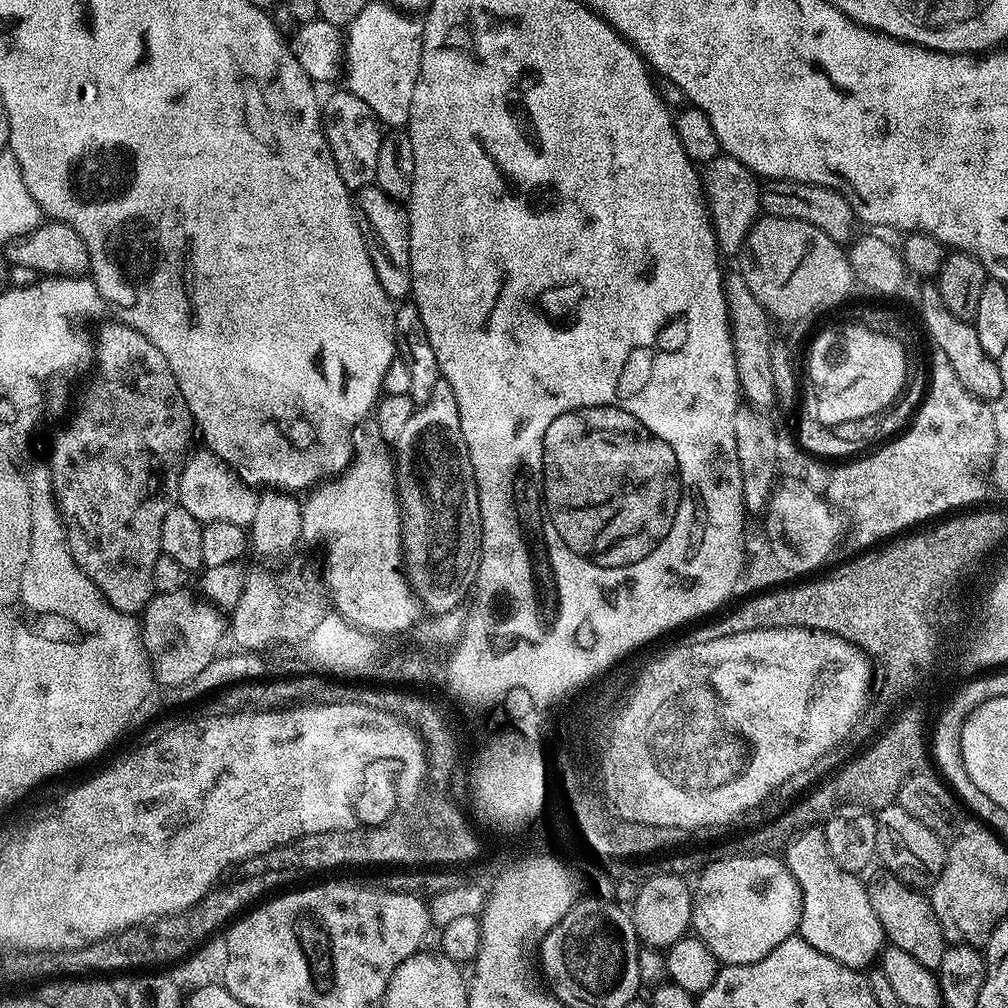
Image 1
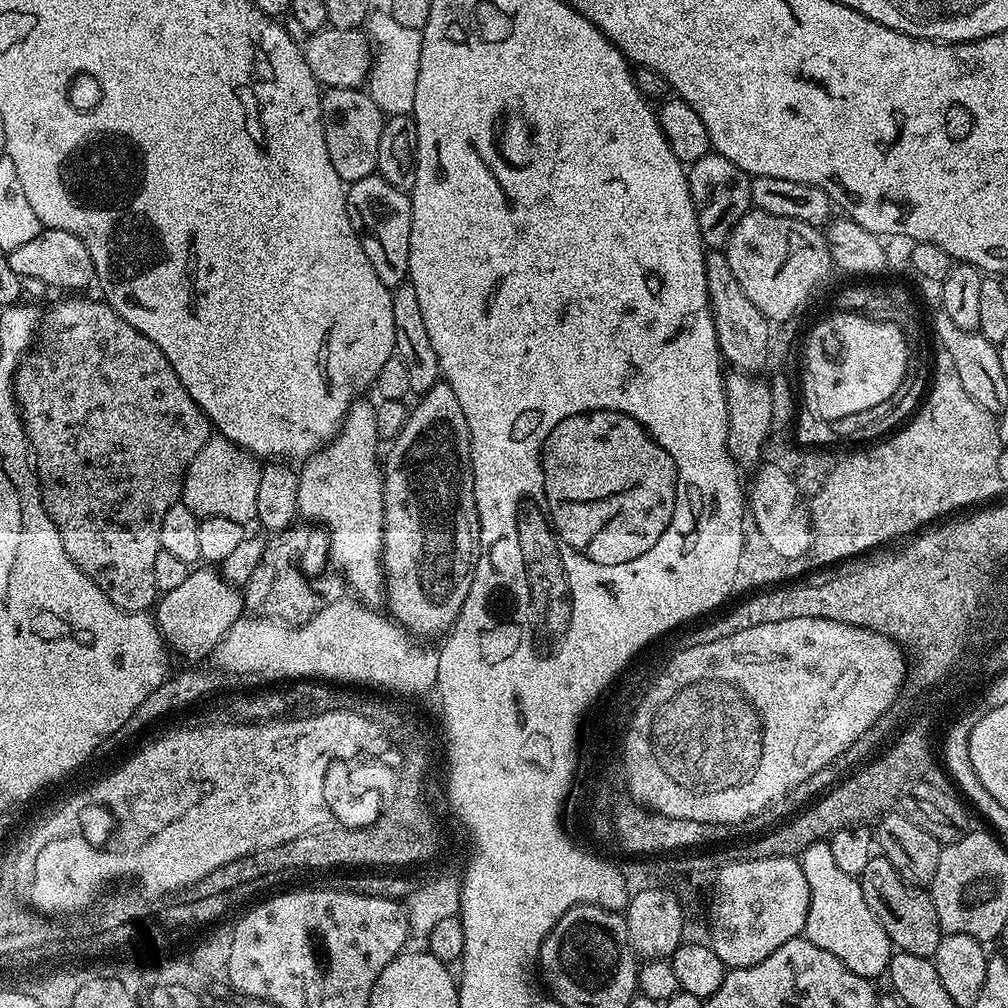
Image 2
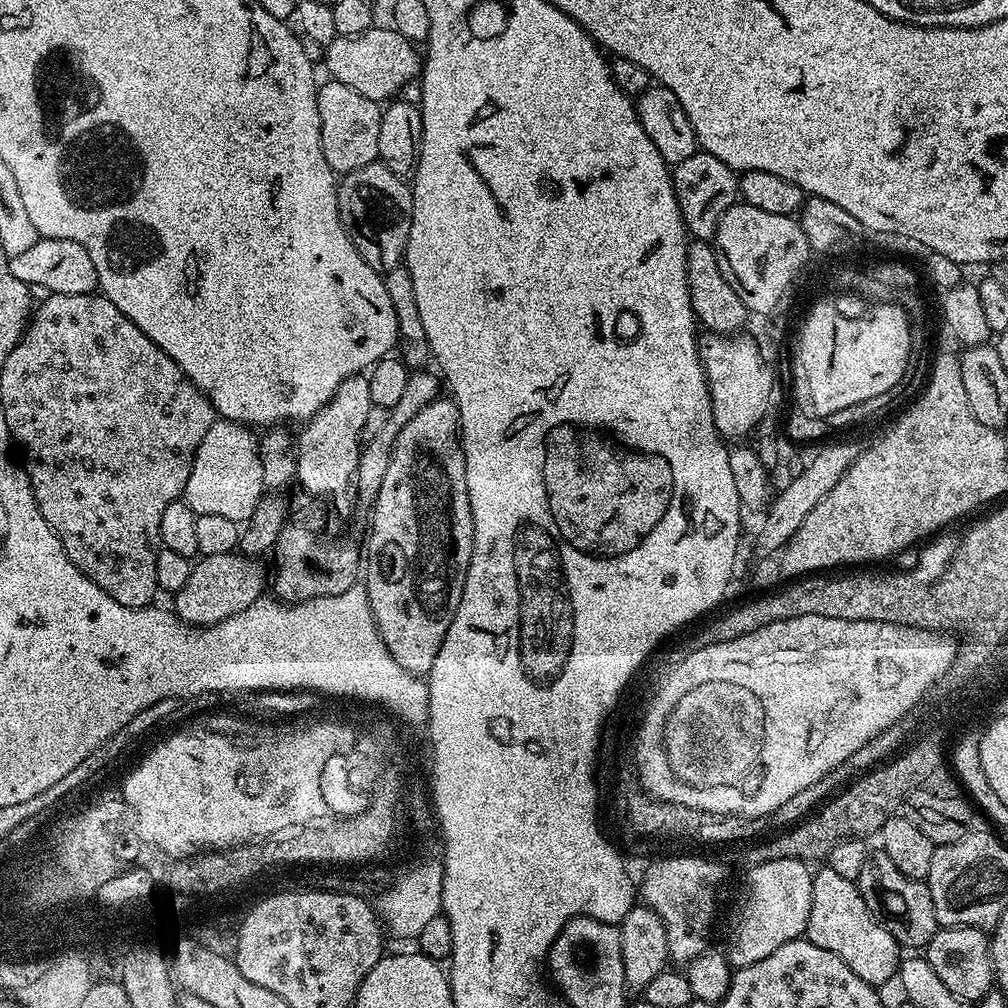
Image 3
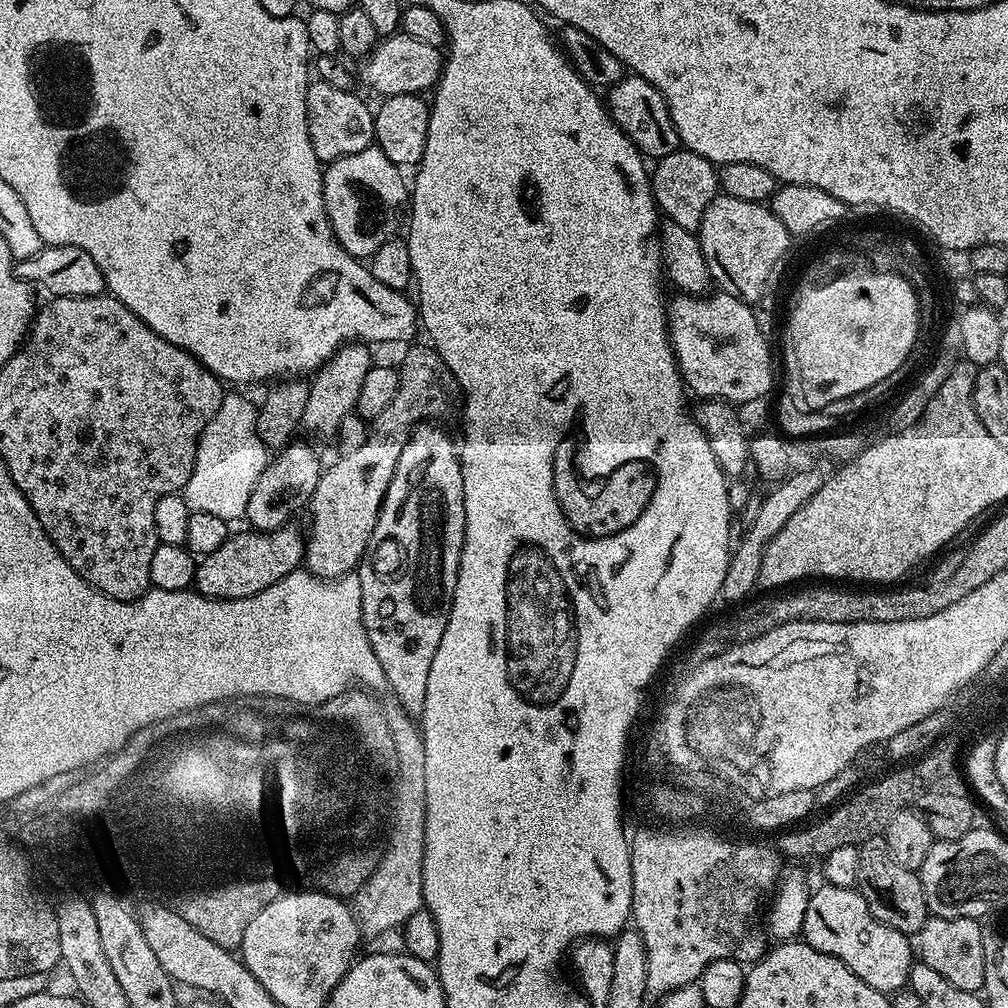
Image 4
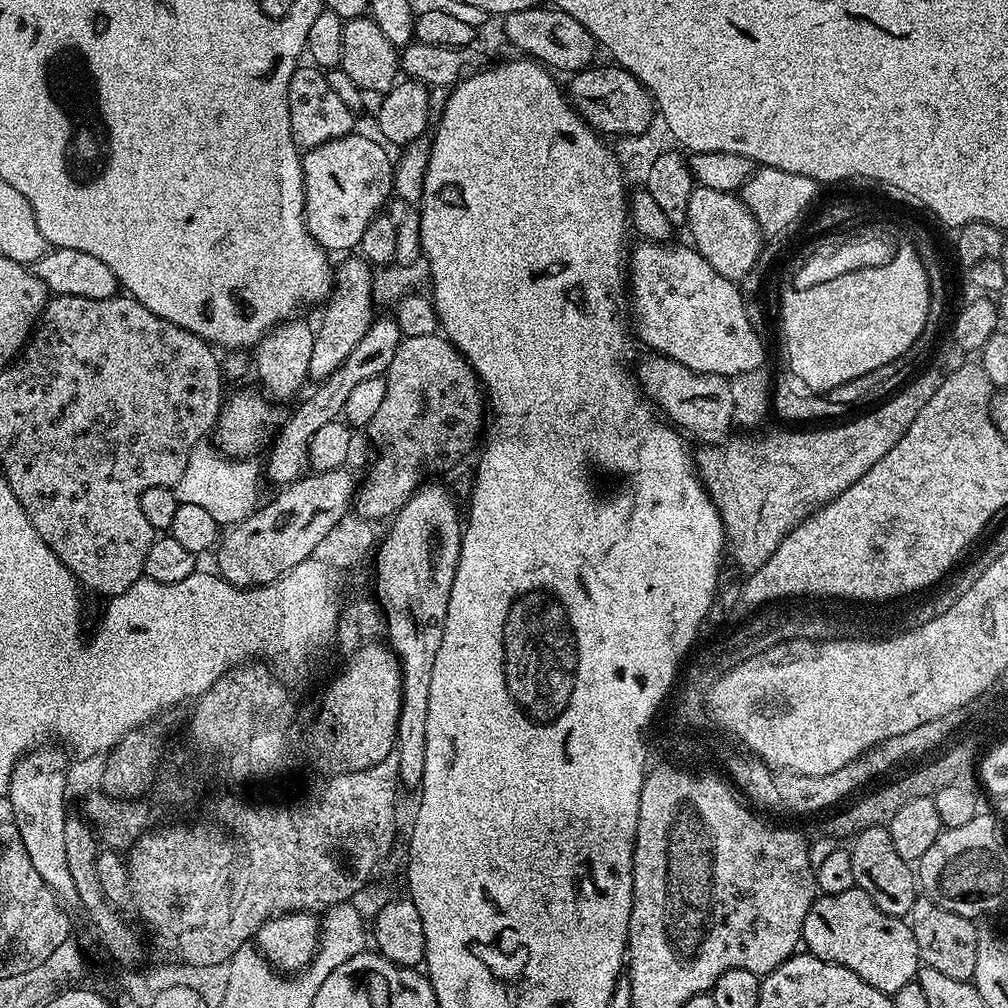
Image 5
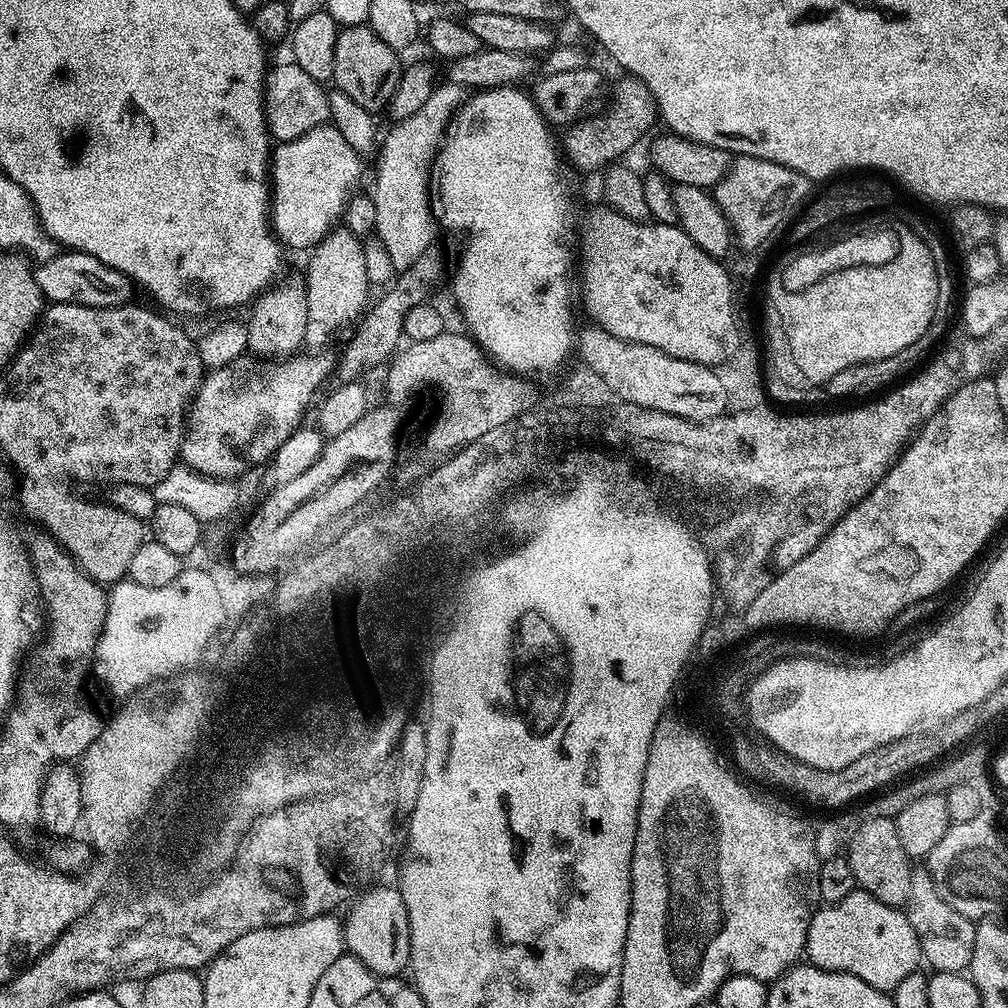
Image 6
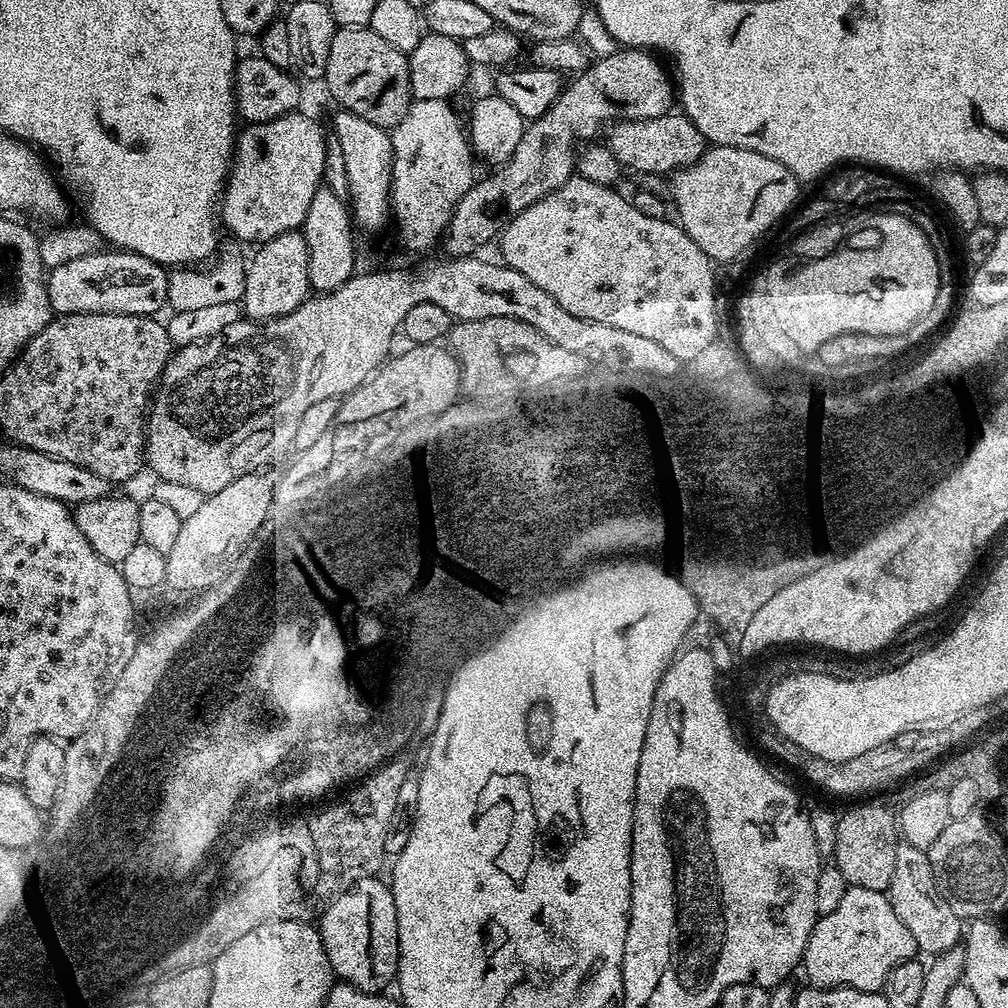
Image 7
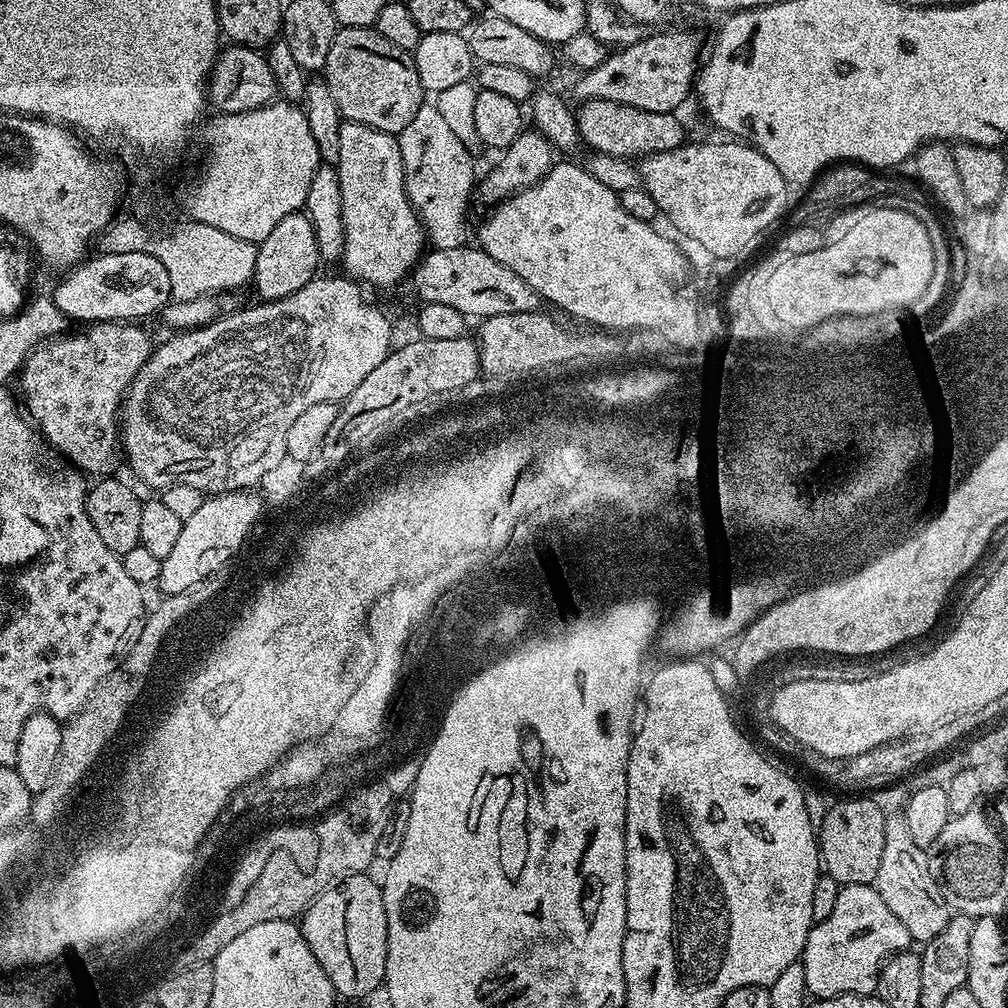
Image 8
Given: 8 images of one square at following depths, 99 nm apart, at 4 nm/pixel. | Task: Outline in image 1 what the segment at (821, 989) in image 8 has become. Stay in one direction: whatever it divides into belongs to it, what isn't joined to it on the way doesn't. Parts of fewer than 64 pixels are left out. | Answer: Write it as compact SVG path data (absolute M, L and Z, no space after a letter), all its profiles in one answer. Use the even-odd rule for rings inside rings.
M820 826L808 828L795 836L788 843L782 859L802 890L800 939L814 946L814 950L826 954L826 958L842 962L842 966L867 969L881 955L886 937L882 922L878 922L878 914L874 914L874 906L870 906L865 881L860 881L857 873L842 870L842 866L834 862L824 829Z

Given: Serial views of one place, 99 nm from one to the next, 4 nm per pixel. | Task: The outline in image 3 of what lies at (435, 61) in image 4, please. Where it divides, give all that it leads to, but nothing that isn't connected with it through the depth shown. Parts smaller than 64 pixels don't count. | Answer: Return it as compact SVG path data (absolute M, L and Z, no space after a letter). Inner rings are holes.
M373 26L367 28L362 34L357 36L337 36L336 39L330 41L324 49L323 67L328 67L327 75L333 80L342 82L346 86L350 86L350 90L358 90L358 94L362 94L362 98L370 98L377 102L388 102L393 99L404 88L404 84L408 84L417 79L422 71L422 56L418 51L417 45L411 40L402 38L402 34L398 34L391 26Z

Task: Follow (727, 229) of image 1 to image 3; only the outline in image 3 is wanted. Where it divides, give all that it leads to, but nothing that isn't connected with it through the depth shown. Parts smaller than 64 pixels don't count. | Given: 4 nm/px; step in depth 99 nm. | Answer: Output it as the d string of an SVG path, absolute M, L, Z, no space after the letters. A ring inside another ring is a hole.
M697 150L694 154L690 154L690 158L685 158L683 162L675 164L671 169L671 174L674 194L678 198L678 206L689 237L692 240L715 241L718 222L722 218L722 214L726 214L726 210L730 210L730 206L737 203L738 200L737 173L730 166L726 166L726 162L722 162L722 158L714 158L714 154Z

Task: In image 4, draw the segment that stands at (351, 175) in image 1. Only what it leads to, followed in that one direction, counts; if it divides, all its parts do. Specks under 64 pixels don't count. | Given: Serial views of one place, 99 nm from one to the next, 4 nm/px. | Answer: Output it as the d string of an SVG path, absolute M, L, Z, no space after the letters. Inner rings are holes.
M313 79L306 94L306 114L308 115L308 129L310 142L314 146L314 154L321 162L331 162L358 154L358 150L373 147L376 135L376 121L373 109L355 91L338 90L330 82Z

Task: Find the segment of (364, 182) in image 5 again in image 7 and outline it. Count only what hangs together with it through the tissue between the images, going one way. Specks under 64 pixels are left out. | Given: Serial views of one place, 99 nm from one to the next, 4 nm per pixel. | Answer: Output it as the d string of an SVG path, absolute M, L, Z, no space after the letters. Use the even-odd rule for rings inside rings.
M303 111L288 112L285 116L274 118L265 124L248 124L237 135L232 153L228 179L218 205L218 220L240 240L251 246L262 245L278 234L286 234L303 229L306 210L310 210L310 198L321 188L324 179L326 146L325 129L320 129L316 120L303 116Z

